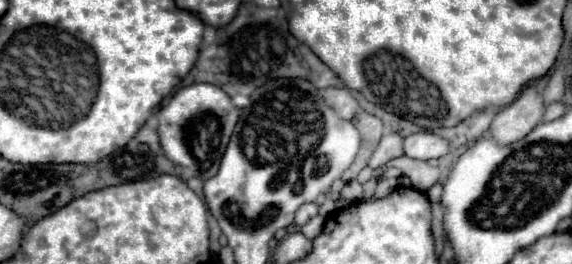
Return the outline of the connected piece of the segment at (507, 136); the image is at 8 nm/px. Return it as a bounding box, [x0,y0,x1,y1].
[489,88,543,144]

